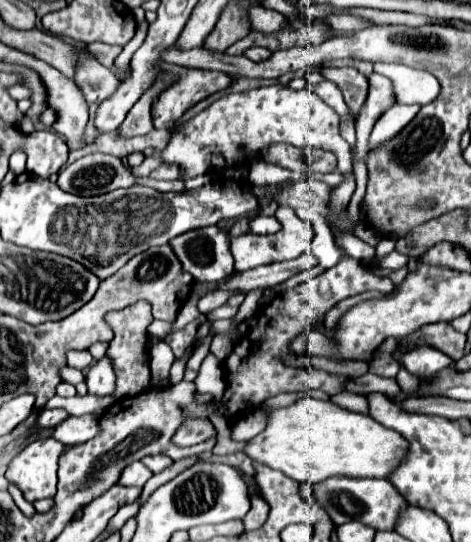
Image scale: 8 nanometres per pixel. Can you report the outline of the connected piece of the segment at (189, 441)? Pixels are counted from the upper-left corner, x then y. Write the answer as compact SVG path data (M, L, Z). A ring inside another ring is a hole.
M185 417L183 424L173 435L172 441L177 446L191 446L216 436L216 430L207 419Z

